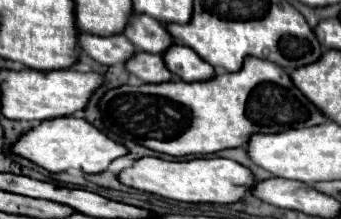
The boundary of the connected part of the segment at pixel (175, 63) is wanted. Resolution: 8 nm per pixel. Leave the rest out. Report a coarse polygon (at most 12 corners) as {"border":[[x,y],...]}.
{"border":[[175,44],[163,54],[181,80],[211,80],[215,68],[191,48]]}

